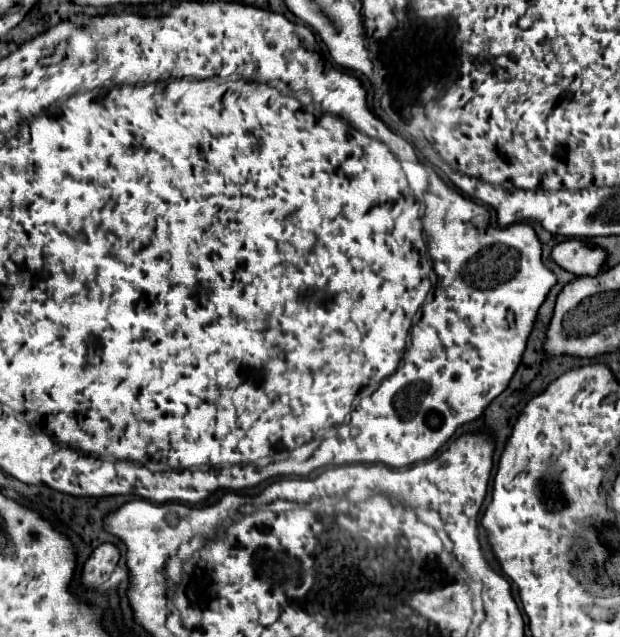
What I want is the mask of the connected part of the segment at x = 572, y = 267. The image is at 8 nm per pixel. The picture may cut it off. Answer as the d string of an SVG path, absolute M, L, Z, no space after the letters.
M566 240L552 250L552 258L560 268L576 276L596 276L604 264L604 250L590 248L580 240Z

